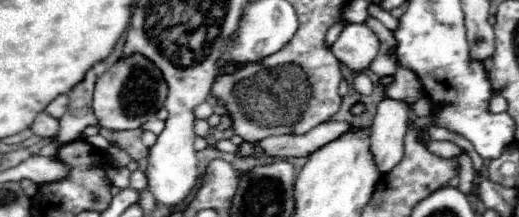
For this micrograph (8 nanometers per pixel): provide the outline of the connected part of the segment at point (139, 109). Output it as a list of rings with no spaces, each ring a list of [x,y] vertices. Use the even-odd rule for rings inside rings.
[[[142,54],[122,56],[96,80],[94,114],[100,126],[108,130],[140,128],[142,124],[152,120],[160,108],[164,108],[166,92],[168,92],[166,80],[162,72],[158,72],[154,62],[146,60],[146,56]]]

